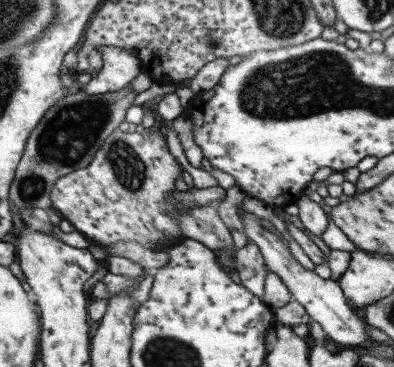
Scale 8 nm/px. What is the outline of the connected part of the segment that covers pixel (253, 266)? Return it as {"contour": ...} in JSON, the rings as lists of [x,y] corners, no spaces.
{"contour":[[[247,240],[241,248],[235,248],[232,244],[221,251],[213,250],[213,253],[215,261],[219,263],[222,270],[227,274],[235,270],[240,285],[256,298],[262,298],[263,283],[269,270],[264,264],[259,248],[252,241]]]}

